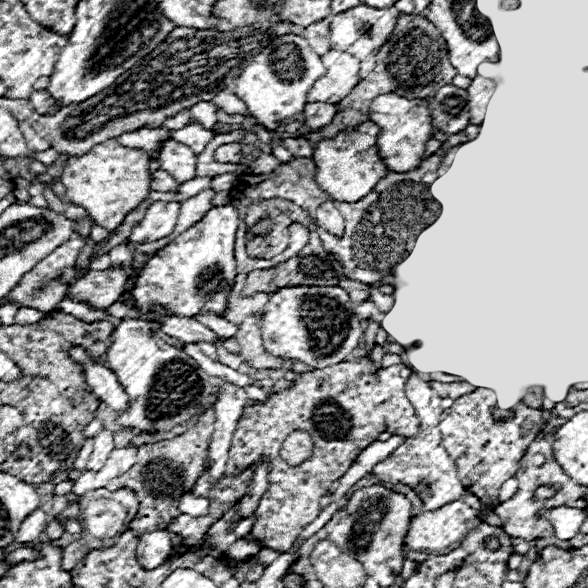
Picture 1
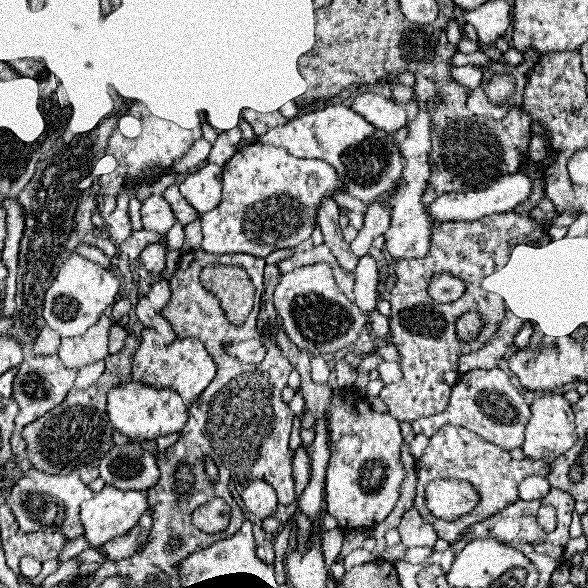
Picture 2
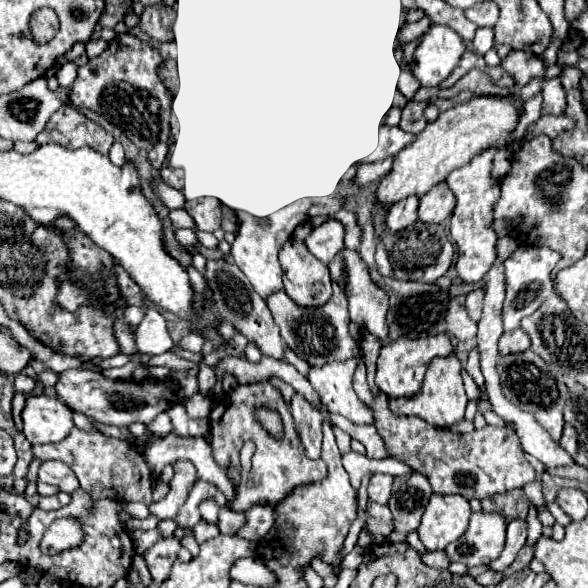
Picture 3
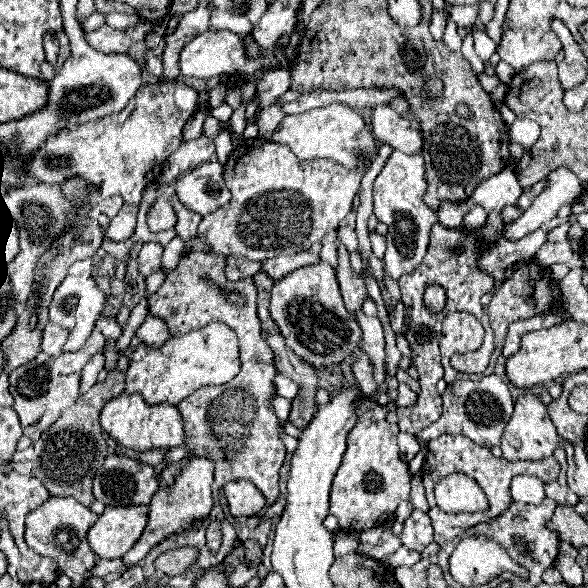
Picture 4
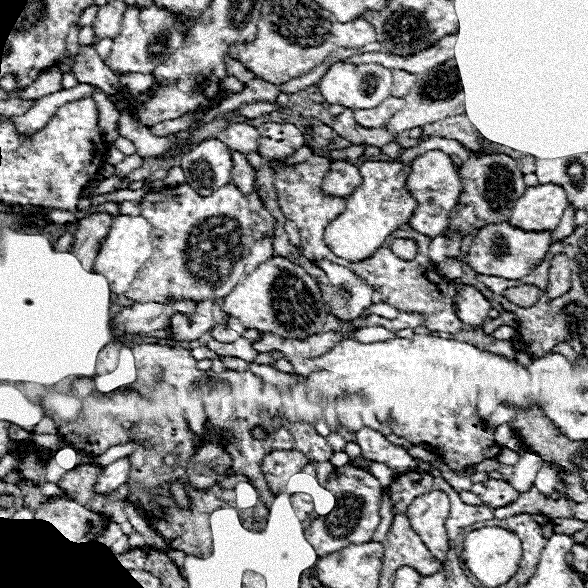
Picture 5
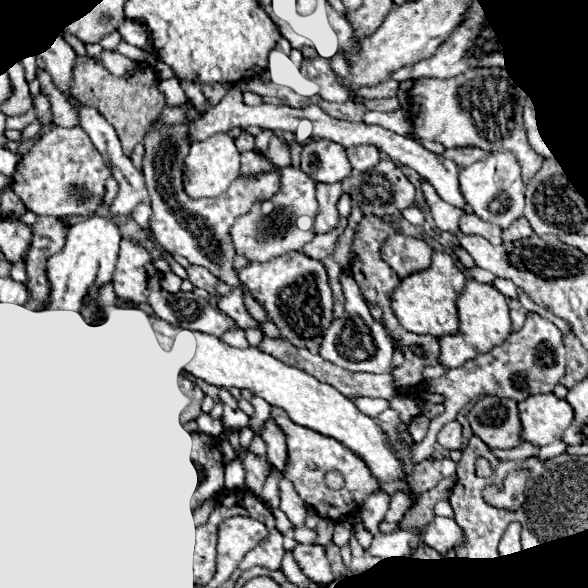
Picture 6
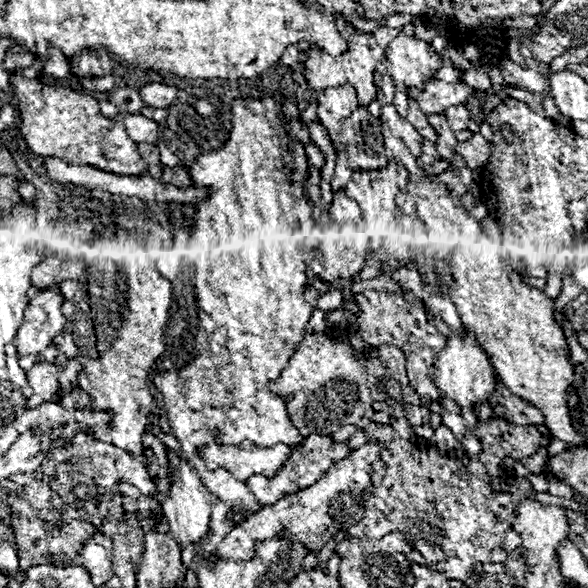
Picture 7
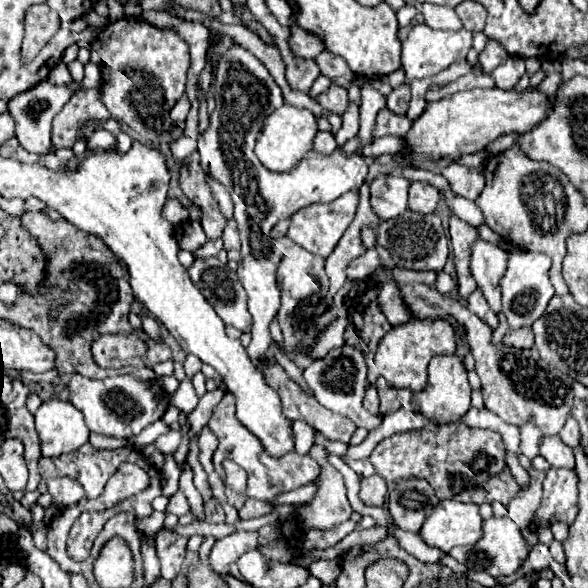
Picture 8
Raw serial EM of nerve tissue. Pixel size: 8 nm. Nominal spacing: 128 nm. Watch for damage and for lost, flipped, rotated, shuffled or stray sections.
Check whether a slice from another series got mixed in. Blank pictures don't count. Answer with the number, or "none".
7

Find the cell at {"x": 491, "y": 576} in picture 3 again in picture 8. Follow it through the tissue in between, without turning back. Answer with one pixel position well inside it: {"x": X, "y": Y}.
{"x": 521, "y": 587}

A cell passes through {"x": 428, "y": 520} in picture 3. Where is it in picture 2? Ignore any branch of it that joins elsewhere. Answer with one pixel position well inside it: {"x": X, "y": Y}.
{"x": 113, "y": 512}

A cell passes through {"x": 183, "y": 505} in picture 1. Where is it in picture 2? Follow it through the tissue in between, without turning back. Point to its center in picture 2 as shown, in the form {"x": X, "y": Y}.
{"x": 503, "y": 195}

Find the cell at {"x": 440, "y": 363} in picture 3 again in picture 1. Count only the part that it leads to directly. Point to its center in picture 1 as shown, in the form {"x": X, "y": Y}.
{"x": 406, "y": 124}

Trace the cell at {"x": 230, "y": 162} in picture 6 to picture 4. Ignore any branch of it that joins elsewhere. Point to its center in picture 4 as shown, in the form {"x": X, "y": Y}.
{"x": 334, "y": 132}

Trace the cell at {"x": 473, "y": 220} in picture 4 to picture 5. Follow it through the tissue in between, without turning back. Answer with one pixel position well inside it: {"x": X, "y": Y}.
{"x": 115, "y": 452}

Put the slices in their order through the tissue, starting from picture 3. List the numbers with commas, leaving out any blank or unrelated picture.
3, 8, 6, 5, 4, 2, 1

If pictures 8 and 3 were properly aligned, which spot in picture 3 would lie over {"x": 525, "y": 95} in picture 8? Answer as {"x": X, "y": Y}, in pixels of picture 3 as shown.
{"x": 542, "y": 90}

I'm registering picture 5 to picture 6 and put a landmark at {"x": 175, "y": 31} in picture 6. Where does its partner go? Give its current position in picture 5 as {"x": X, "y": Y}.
{"x": 14, "y": 179}

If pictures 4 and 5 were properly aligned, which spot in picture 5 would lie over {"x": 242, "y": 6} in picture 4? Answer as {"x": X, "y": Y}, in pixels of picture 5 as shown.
{"x": 14, "y": 140}

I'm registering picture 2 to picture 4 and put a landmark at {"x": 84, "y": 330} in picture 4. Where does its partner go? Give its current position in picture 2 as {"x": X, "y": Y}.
{"x": 88, "y": 312}

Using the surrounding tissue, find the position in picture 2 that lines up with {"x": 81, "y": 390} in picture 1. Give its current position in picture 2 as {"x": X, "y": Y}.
{"x": 366, "y": 71}

